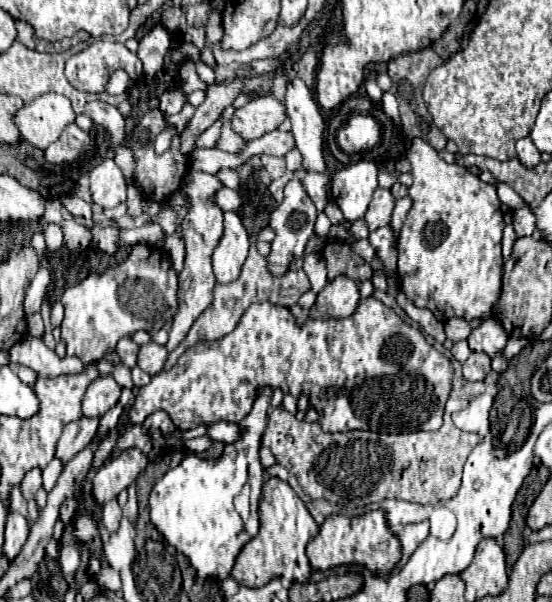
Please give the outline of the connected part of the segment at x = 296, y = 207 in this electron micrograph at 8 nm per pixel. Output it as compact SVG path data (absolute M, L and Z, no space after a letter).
M293 178L287 182L285 186L285 198L283 202L275 208L275 212L271 214L271 222L269 226L275 230L275 240L271 244L271 254L267 256L269 262L269 270L273 274L283 274L287 272L287 264L293 260L293 256L303 256L303 250L307 246L307 240L313 236L313 226L315 226L315 218L317 218L317 210L315 204L311 202L311 198L307 196L301 180Z

